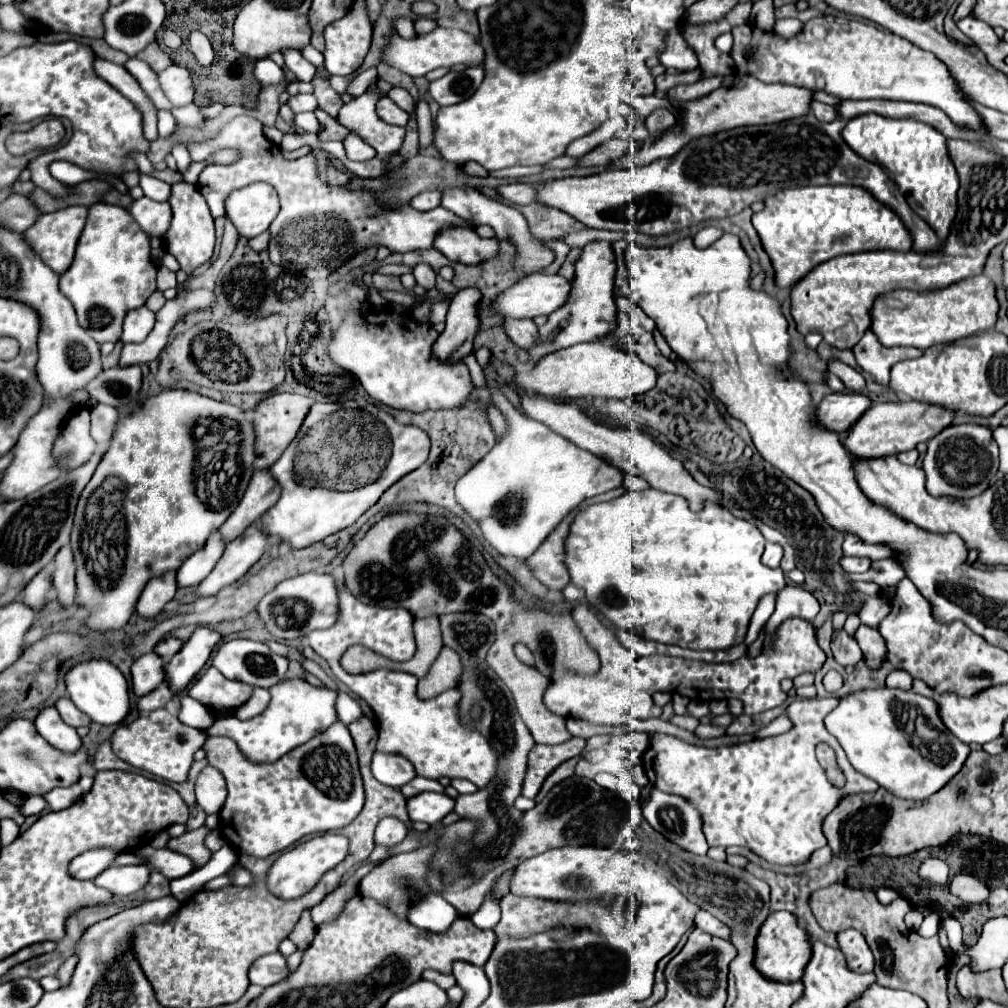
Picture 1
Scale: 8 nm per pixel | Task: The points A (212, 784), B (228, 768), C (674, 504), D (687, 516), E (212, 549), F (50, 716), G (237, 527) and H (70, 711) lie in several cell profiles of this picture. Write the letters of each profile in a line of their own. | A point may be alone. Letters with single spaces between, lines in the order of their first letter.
A
B
C D
E
F
G
H

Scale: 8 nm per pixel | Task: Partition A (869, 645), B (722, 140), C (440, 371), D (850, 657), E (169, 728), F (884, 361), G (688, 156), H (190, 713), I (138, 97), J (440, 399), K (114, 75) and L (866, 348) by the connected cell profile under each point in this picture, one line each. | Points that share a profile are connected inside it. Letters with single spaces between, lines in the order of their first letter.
A
B G
C J
D
E
F L
H
I K

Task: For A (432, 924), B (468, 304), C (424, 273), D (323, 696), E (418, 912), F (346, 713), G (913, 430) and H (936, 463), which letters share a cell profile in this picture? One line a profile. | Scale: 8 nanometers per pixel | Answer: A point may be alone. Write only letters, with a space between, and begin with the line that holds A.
A E
B
C
D
F
G
H

